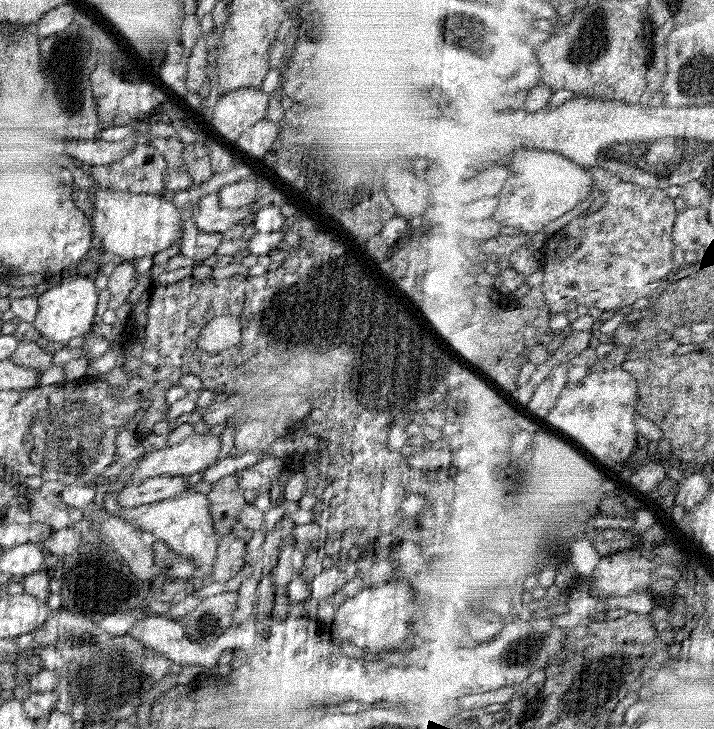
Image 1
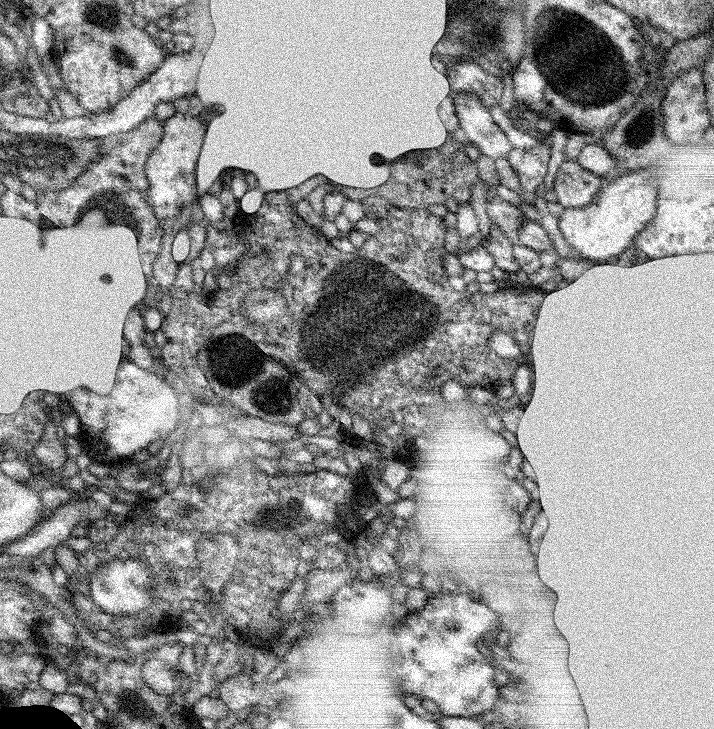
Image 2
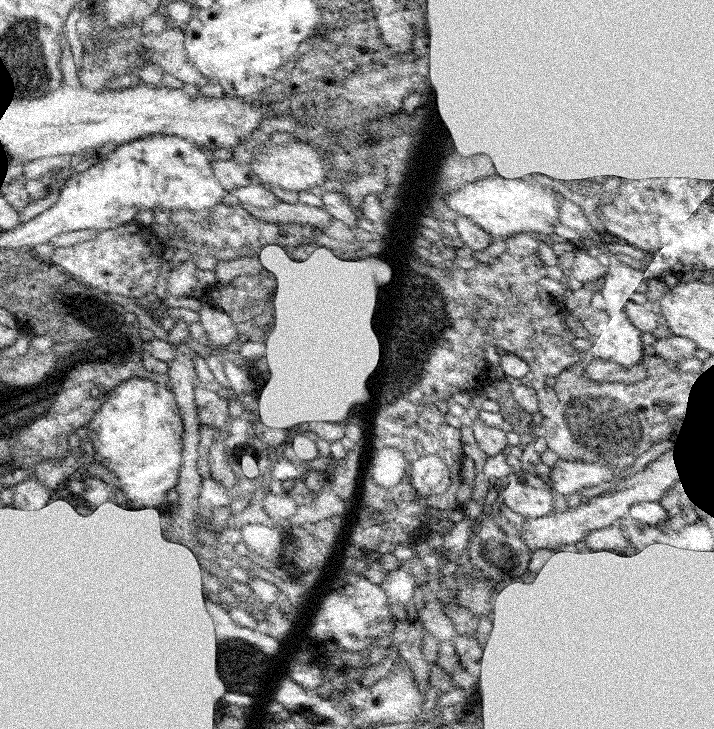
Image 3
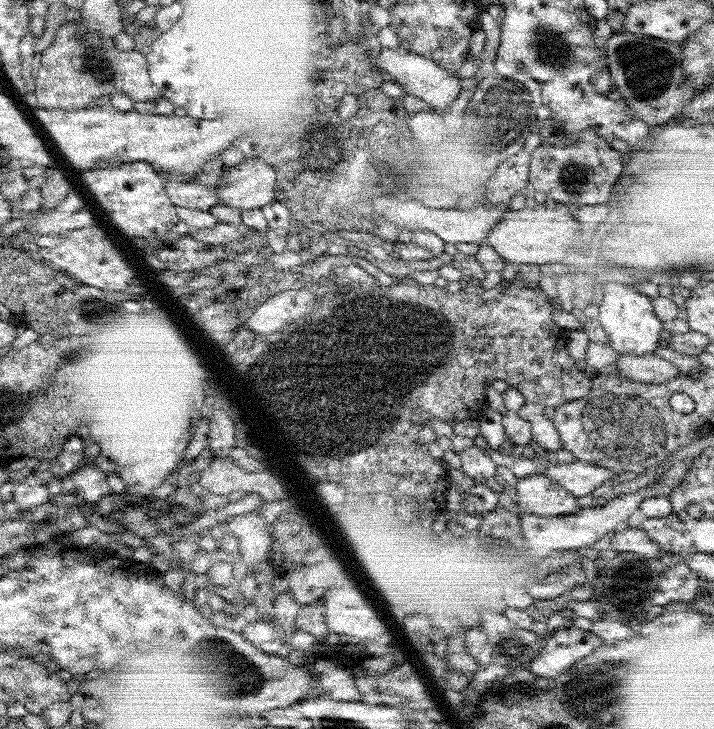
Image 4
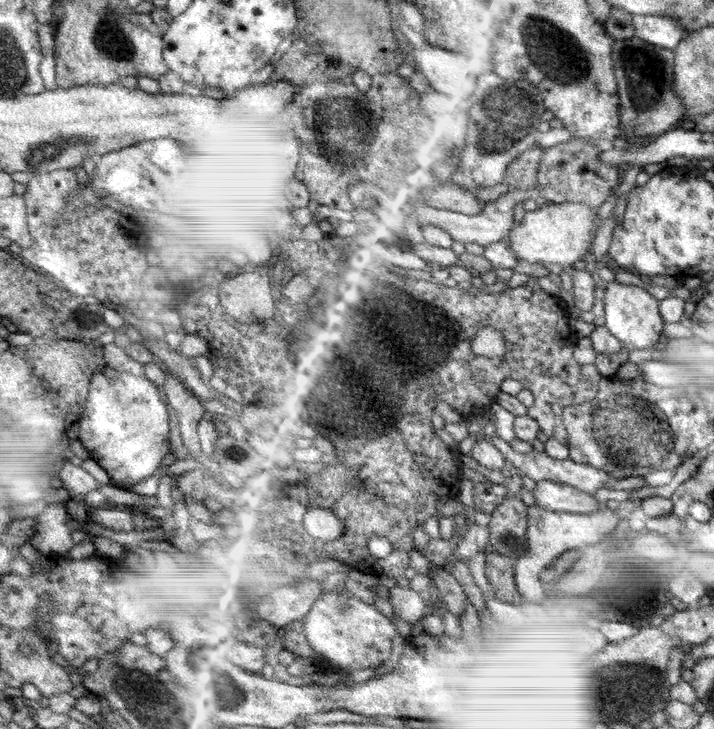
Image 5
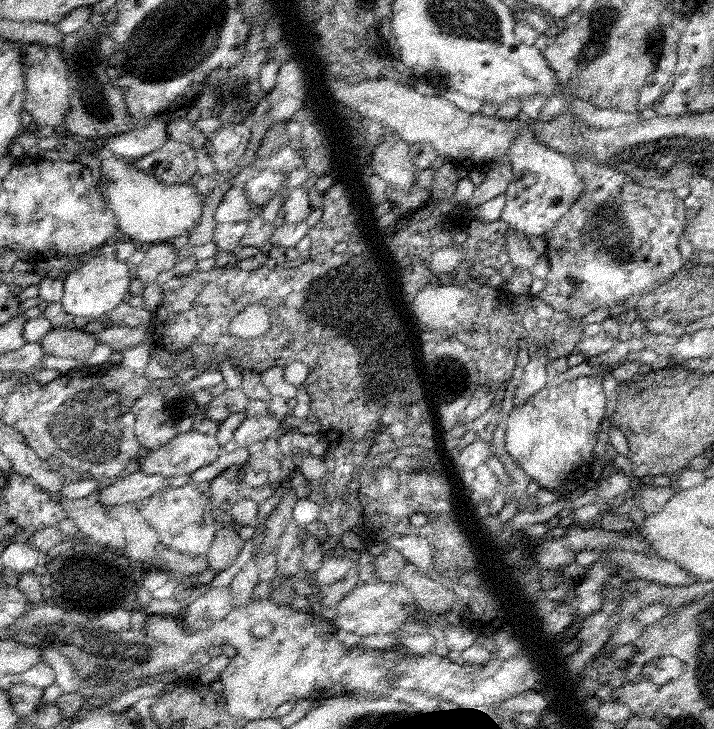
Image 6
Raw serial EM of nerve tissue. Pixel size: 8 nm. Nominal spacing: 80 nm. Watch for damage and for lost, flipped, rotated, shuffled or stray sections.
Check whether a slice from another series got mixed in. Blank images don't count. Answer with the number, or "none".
none

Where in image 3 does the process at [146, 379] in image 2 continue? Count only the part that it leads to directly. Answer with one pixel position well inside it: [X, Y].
[136, 432]

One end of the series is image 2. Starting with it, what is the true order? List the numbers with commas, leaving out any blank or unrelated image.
2, 6, 1, 5, 4, 3

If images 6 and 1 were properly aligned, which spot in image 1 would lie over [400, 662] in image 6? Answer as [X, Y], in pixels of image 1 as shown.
[388, 673]

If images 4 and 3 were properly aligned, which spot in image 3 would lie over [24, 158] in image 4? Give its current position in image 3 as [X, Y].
[25, 157]

